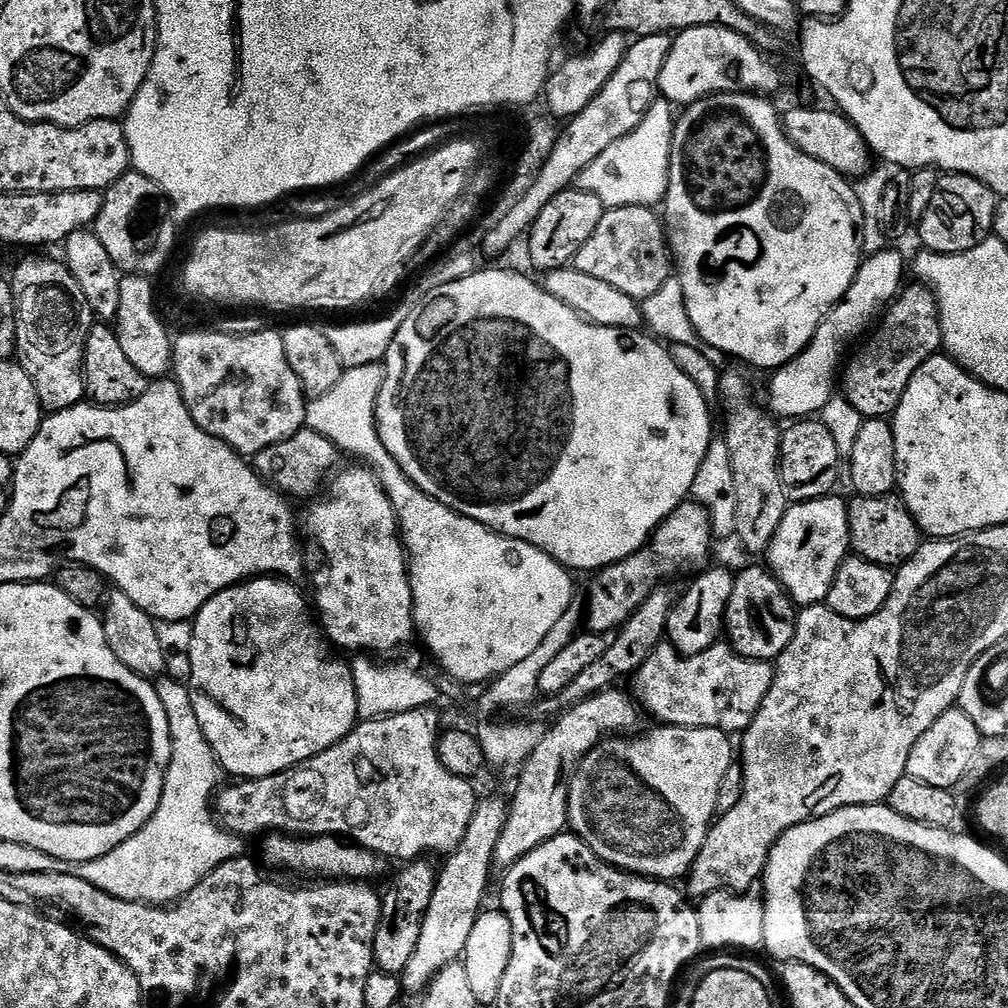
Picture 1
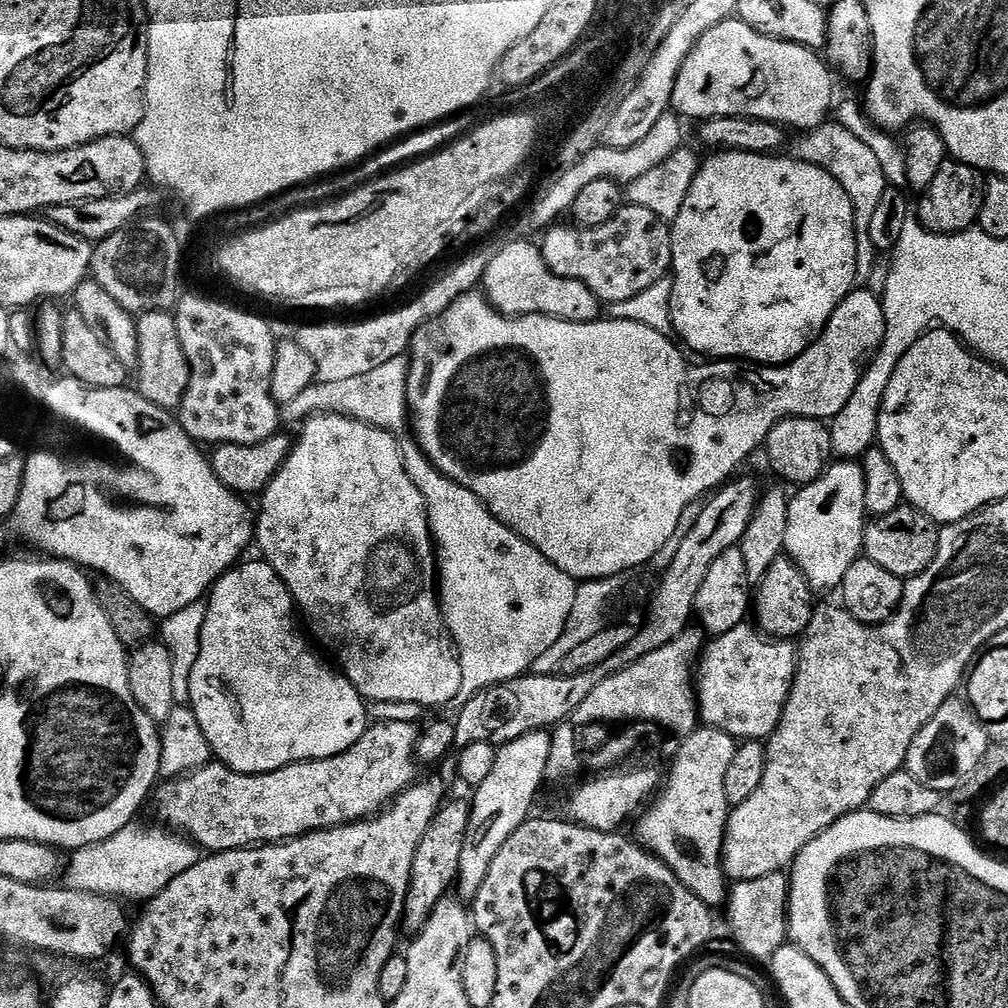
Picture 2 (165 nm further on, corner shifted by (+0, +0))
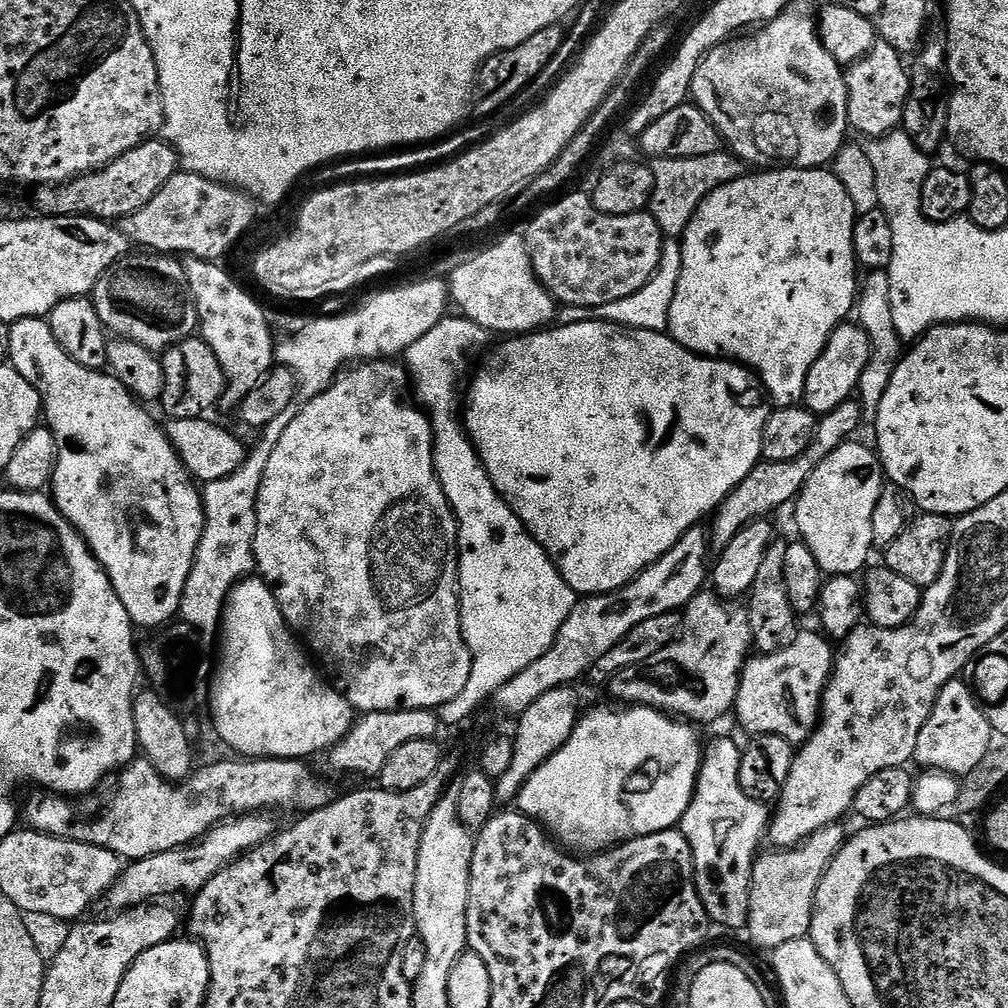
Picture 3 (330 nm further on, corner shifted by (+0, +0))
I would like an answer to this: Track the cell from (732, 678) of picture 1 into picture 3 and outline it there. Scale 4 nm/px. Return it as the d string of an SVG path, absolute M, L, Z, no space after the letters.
M801 631L791 644L787 644L782 650L753 655L741 670L734 717L736 716L737 722L748 734L778 734L789 740L793 746L799 746L812 737L812 731L820 723L820 704L824 700L824 688L832 678L834 648L831 648L833 645L819 631L803 632Z

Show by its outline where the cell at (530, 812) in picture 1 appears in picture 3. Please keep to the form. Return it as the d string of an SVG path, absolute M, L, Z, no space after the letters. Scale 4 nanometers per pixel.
M705 590L682 609L682 627L676 640L646 662L619 672L606 685L606 692L624 706L654 708L685 722L712 724L735 709L740 672L753 648L747 607Z

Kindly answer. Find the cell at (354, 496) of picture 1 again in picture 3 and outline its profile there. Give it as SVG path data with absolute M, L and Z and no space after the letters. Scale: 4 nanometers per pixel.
M392 358L366 360L341 371L327 390L318 394L318 398L307 401L301 407L304 409L292 416L290 426L286 426L286 434L278 438L278 446L274 446L270 462L266 462L266 474L256 503L254 554L259 579L272 588L289 628L307 645L311 655L324 663L323 671L330 677L331 683L360 714L423 708L438 710L450 702L450 698L458 698L458 694L466 690L472 669L472 655L464 641L460 621L458 522L434 466L432 421L423 407L404 397L404 384L406 388L408 383L407 368Z

